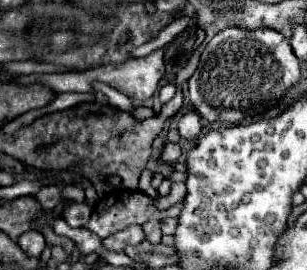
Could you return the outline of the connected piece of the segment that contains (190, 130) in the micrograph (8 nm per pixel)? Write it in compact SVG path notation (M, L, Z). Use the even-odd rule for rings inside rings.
M189 112L185 116L181 116L179 120L179 134L185 140L197 140L201 136L201 122L199 122L199 114L197 112Z

